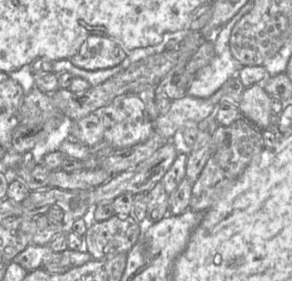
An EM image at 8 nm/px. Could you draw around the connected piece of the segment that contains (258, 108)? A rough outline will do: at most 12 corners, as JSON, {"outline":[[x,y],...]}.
{"outline":[[259,82],[244,89],[238,107],[260,130],[269,125],[271,96]]}

